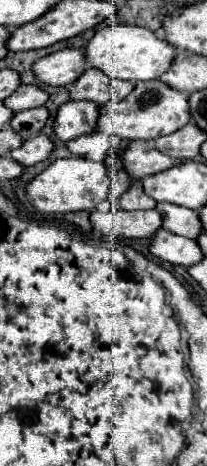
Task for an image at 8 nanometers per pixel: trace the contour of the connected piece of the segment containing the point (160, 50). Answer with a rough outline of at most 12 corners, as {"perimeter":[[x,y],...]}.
{"perimeter":[[109,25],[85,61],[113,79],[157,79],[175,47],[153,31]]}

